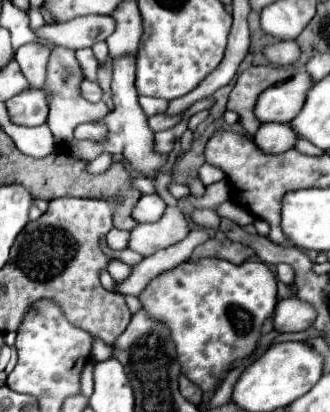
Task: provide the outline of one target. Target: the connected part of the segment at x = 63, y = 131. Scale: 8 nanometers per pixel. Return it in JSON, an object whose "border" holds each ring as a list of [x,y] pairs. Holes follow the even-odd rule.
{"border":[[[56,46],[50,54],[48,66],[46,66],[46,82],[44,82],[44,90],[50,94],[50,114],[48,114],[48,126],[54,134],[54,138],[58,142],[72,142],[72,132],[80,122],[93,122],[96,118],[102,118],[110,112],[107,105],[100,101],[98,103],[90,103],[82,98],[80,94],[80,82],[84,80],[82,68],[76,60],[76,52],[64,46]],[[84,110],[84,114],[82,114]],[[100,112],[100,114],[98,114]]]}

